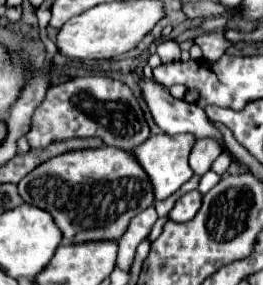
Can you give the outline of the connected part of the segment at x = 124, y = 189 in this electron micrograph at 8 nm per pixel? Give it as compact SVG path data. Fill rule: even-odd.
M117 147L71 151L53 157L19 181L19 195L25 203L49 211L69 243L119 239L135 215L155 203L153 183L133 153Z

